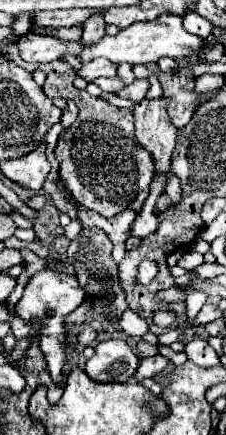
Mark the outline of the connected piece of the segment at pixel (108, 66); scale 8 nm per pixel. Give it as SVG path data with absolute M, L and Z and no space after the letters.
M96 58L96 60L92 60L92 62L88 62L88 64L82 64L82 70L78 72L78 76L80 78L84 78L84 80L96 80L96 78L100 78L100 76L106 76L106 78L116 78L118 76L118 66L116 64L112 64L110 60L106 60L106 58Z

